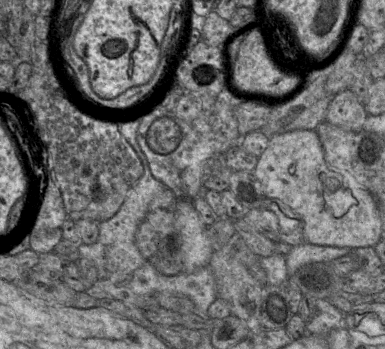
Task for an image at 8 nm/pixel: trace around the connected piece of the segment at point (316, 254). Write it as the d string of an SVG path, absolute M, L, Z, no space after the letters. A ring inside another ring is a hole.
M308 242L293 246L290 252L285 255L289 275L307 263L331 262L338 257L350 255L353 249L357 248L339 248Z

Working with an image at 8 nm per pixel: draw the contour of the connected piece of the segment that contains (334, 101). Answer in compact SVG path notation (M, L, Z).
M345 89L330 99L325 121L347 130L358 131L364 128L367 116L364 104L350 89Z

